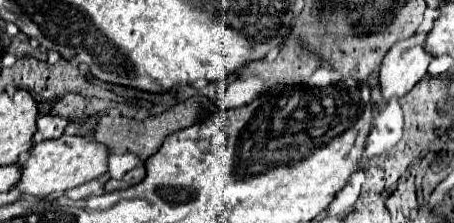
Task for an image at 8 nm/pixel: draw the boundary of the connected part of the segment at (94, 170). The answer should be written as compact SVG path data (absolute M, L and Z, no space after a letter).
M60 136L56 140L42 140L32 146L30 160L20 166L22 174L16 182L16 188L22 192L22 196L34 196L34 198L48 198L52 194L64 194L70 188L76 188L84 182L90 182L98 176L102 176L108 168L108 150L100 142L86 140L82 136Z

